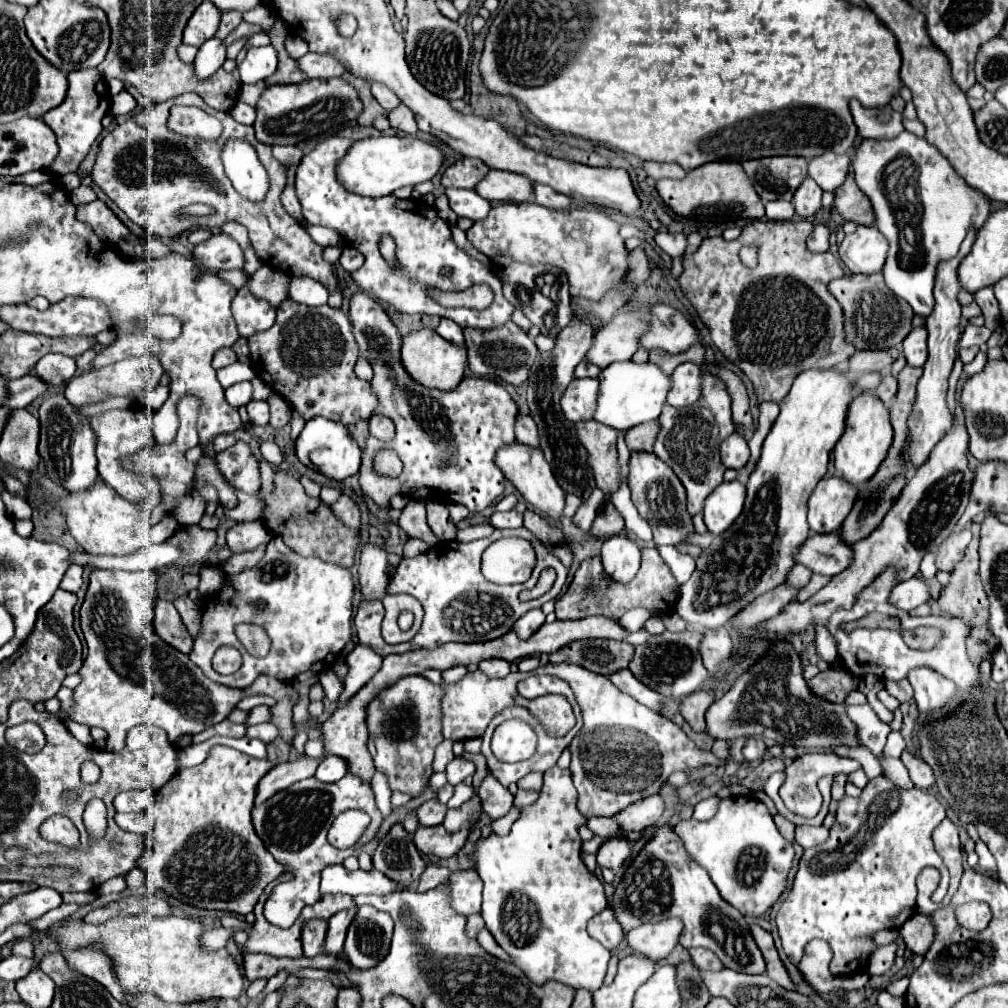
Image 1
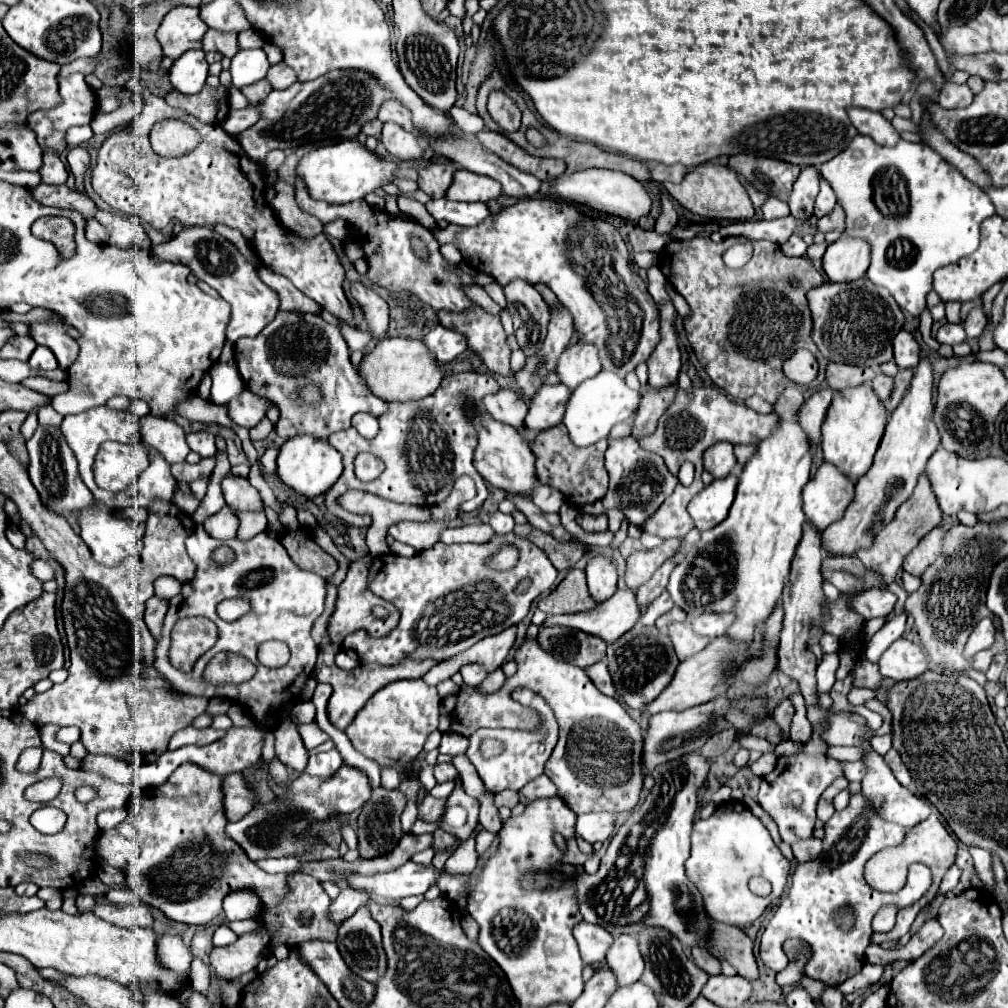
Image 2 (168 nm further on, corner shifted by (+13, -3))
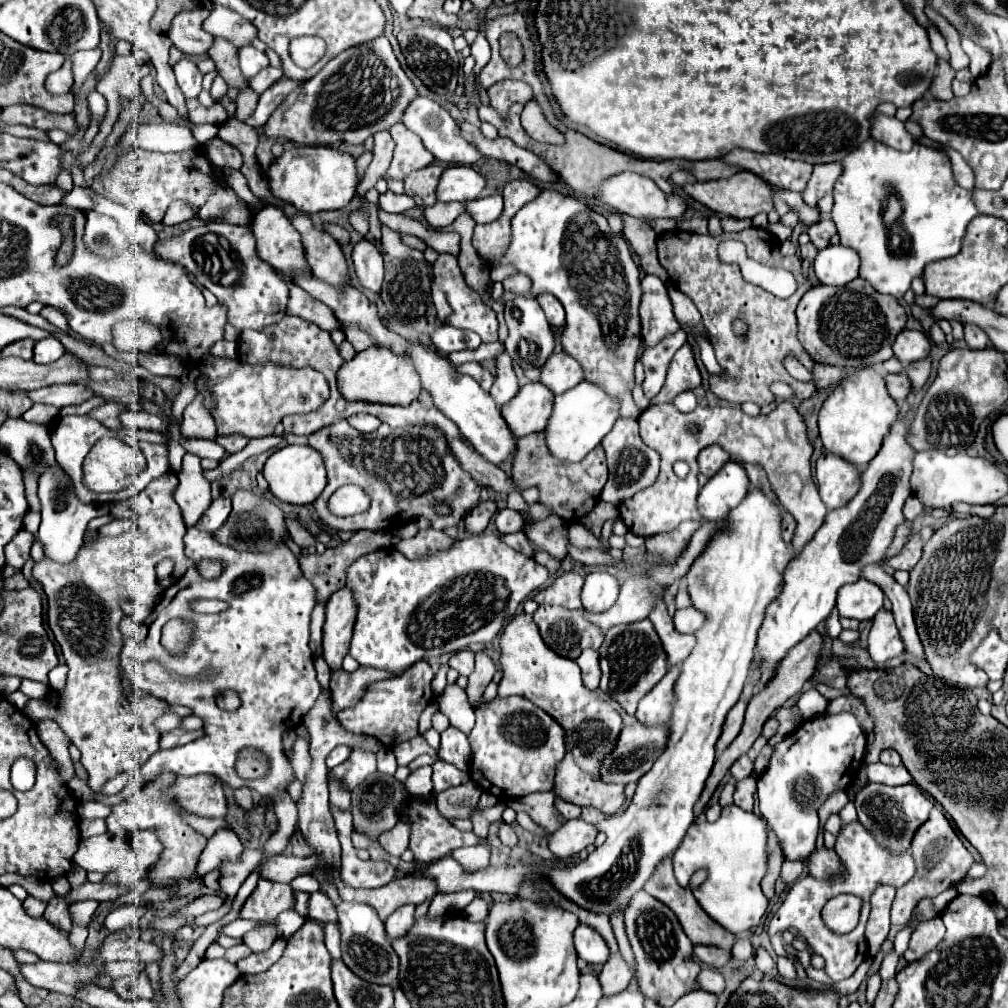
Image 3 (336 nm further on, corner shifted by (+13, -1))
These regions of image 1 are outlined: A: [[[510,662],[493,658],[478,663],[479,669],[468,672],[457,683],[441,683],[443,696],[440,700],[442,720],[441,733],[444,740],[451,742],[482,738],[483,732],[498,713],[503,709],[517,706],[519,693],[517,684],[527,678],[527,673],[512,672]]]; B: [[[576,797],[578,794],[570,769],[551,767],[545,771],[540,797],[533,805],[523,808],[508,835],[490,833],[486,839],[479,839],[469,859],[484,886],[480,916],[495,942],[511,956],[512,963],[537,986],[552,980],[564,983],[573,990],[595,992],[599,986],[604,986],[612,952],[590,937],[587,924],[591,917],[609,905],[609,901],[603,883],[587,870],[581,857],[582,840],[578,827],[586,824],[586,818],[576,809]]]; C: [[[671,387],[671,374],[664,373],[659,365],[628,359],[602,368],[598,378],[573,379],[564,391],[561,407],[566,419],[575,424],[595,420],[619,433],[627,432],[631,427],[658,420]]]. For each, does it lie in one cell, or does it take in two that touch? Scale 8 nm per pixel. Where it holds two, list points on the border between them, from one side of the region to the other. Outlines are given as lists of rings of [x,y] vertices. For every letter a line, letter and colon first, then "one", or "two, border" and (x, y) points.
A: two, border (479, 669), (488, 677), (501, 677), (511, 672)
B: one
C: two, border (598, 378), (599, 390), (592, 416), (593, 419)

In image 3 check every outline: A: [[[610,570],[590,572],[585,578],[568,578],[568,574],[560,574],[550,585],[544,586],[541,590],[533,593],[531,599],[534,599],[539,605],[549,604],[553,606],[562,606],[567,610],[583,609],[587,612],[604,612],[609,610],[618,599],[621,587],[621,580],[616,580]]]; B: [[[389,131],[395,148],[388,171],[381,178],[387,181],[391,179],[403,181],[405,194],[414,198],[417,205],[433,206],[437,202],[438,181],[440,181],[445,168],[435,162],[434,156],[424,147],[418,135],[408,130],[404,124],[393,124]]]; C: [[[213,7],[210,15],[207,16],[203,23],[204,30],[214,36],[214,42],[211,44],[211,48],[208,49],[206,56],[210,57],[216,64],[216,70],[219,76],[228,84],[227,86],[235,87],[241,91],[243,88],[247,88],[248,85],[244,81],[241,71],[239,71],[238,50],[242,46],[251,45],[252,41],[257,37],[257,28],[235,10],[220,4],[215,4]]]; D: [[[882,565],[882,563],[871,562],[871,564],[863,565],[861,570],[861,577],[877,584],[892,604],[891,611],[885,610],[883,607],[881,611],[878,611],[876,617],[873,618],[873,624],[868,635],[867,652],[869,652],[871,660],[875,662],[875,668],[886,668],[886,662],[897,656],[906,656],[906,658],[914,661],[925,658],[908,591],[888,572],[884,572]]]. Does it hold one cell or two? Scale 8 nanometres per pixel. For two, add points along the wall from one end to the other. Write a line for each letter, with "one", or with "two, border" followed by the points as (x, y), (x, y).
A: two, border (585, 578), (580, 593), (580, 601), (583, 608)
B: two, border (434, 162), (430, 162), (420, 169), (415, 169), (404, 181)
C: two, border (214, 37), (221, 36), (238, 49)
D: two, border (891, 610), (895, 626), (905, 646), (904, 653), (906, 655)

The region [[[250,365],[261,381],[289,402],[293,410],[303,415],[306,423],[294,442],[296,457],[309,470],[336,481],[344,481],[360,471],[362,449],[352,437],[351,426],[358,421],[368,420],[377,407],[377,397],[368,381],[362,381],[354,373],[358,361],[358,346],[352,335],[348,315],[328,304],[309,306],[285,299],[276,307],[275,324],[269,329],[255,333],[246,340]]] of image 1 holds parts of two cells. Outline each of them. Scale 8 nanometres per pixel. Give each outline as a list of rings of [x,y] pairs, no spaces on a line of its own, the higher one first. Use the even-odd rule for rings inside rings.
[[[285,299],[276,307],[275,324],[269,329],[255,333],[246,340],[250,365],[261,381],[289,402],[293,410],[303,415],[305,420],[321,416],[342,425],[353,426],[358,421],[368,420],[377,407],[377,397],[368,381],[362,381],[354,373],[358,361],[358,346],[352,335],[348,315],[328,304],[309,306]]]
[[[321,416],[308,419],[301,434],[294,442],[296,457],[309,470],[314,470],[327,478],[342,482],[350,475],[353,476],[360,471],[362,462],[362,449],[351,434],[348,425],[342,425],[332,421],[332,419]]]

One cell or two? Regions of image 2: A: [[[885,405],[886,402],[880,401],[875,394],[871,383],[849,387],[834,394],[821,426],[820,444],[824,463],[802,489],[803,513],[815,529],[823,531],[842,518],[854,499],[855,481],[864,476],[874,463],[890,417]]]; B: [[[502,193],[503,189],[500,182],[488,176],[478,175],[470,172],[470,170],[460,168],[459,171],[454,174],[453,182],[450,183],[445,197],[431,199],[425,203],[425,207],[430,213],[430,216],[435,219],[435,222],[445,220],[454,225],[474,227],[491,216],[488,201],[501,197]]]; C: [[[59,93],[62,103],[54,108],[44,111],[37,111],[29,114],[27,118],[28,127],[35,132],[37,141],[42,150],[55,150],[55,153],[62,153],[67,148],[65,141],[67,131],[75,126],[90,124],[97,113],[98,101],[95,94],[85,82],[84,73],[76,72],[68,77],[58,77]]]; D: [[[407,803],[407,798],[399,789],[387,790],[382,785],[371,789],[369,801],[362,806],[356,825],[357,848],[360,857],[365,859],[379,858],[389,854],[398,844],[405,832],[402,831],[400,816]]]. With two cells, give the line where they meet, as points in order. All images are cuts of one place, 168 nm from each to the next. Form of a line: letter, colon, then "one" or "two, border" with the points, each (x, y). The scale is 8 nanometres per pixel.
A: two, border (824, 461), (835, 465), (848, 477), (855, 480)
B: two, border (445, 197), (451, 200), (487, 203)
C: one
D: one

